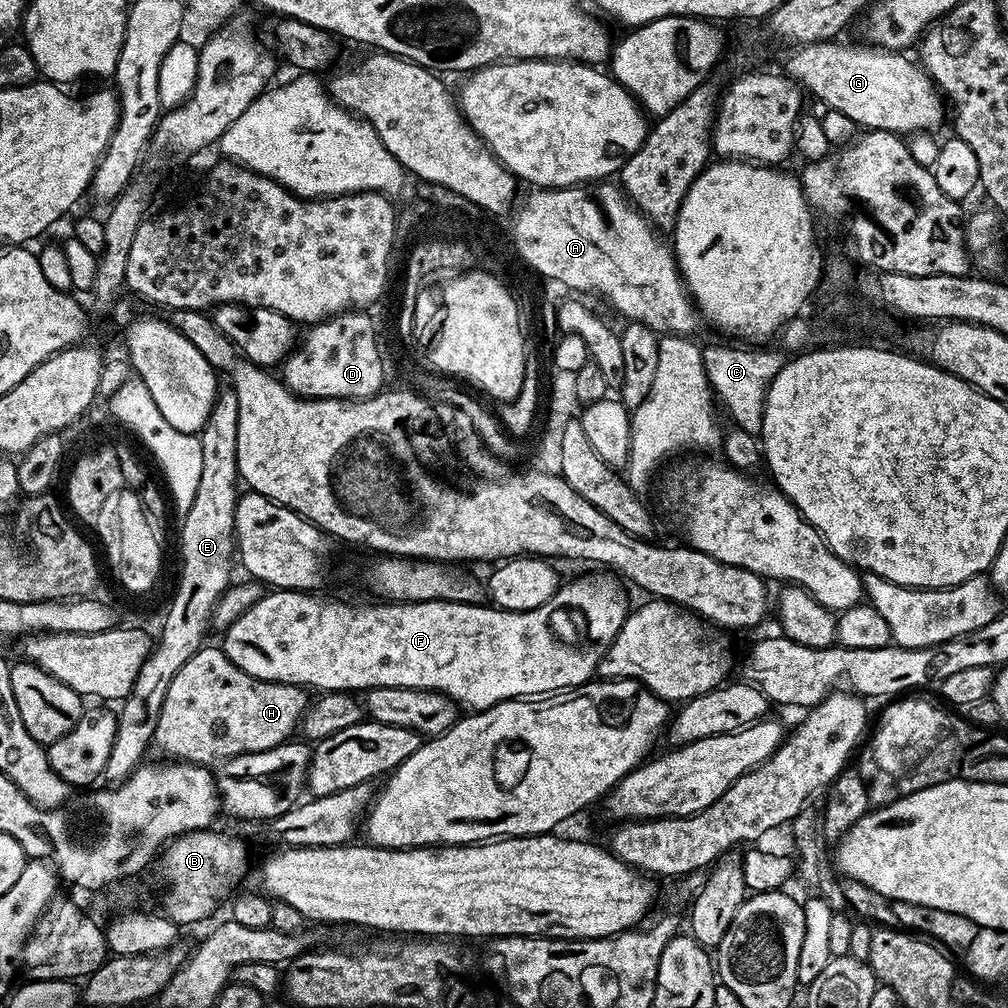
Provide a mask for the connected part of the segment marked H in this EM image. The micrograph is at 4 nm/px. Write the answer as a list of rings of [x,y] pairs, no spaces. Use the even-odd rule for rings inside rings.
[[[201,646],[188,659],[186,666],[182,666],[182,670],[174,674],[170,690],[166,694],[166,702],[162,702],[155,747],[160,747],[168,755],[165,757],[173,761],[212,766],[232,756],[241,756],[247,752],[265,752],[285,743],[291,737],[288,735],[301,727],[304,711],[310,704],[309,693],[298,684],[279,684],[276,680],[254,678],[246,674],[246,670],[234,666],[223,647],[208,647]]]

